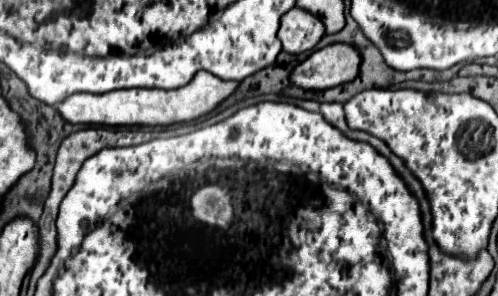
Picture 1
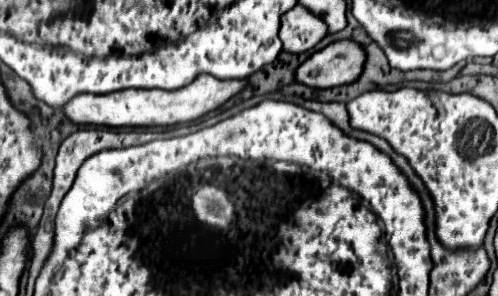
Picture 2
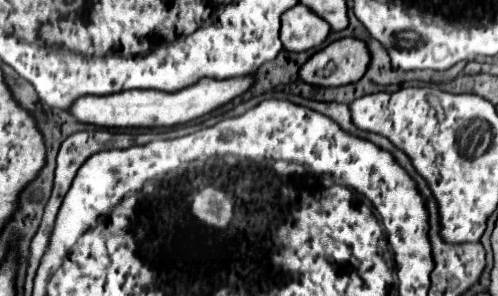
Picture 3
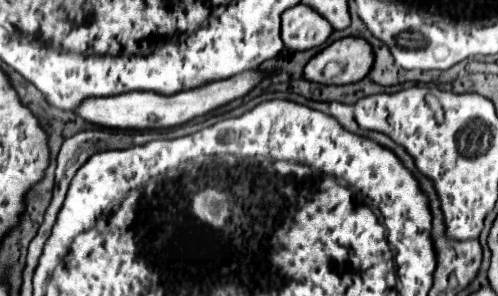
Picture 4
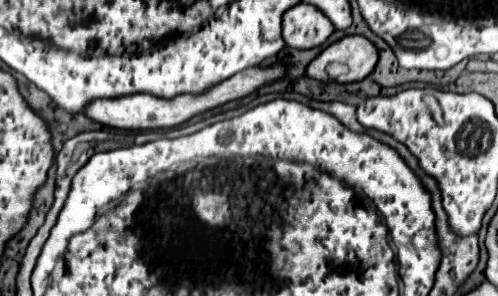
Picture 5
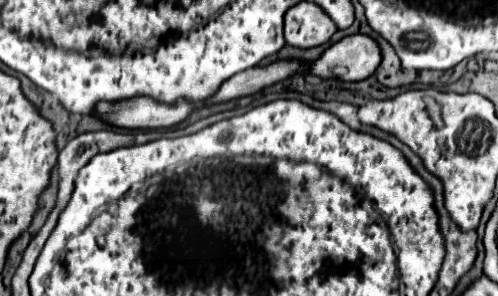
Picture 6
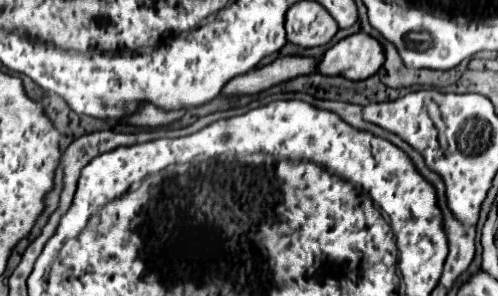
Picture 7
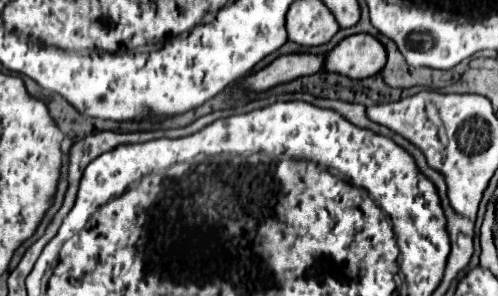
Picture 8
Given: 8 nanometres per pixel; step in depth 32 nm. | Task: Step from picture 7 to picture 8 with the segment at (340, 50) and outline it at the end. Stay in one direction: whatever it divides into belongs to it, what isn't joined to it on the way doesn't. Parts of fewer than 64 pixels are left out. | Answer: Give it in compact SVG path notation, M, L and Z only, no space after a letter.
M354 34L344 38L336 48L326 54L322 70L360 80L378 74L384 64L384 46L370 34Z

